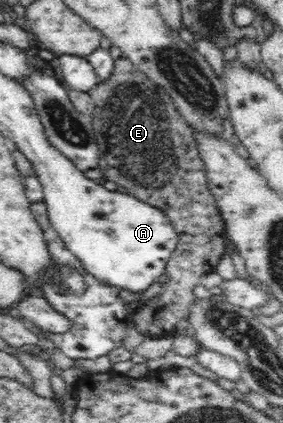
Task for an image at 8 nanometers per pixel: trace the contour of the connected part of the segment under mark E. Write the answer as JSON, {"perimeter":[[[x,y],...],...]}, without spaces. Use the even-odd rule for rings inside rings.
{"perimeter":[[[128,58],[117,59],[111,78],[94,87],[88,94],[93,97],[95,103],[91,117],[99,145],[99,166],[102,168],[103,176],[127,188],[131,196],[139,196],[139,200],[147,200],[145,203],[158,209],[163,208],[175,232],[179,233],[179,248],[175,248],[175,256],[171,256],[171,268],[167,268],[165,272],[167,281],[160,284],[154,293],[135,303],[130,314],[131,323],[139,334],[146,337],[171,335],[177,323],[186,320],[190,314],[190,305],[196,298],[193,288],[201,282],[201,276],[214,272],[219,260],[226,253],[225,224],[215,205],[215,197],[206,186],[205,165],[195,145],[197,140],[193,128],[184,120],[184,116],[180,114],[166,90],[149,80]]]}

